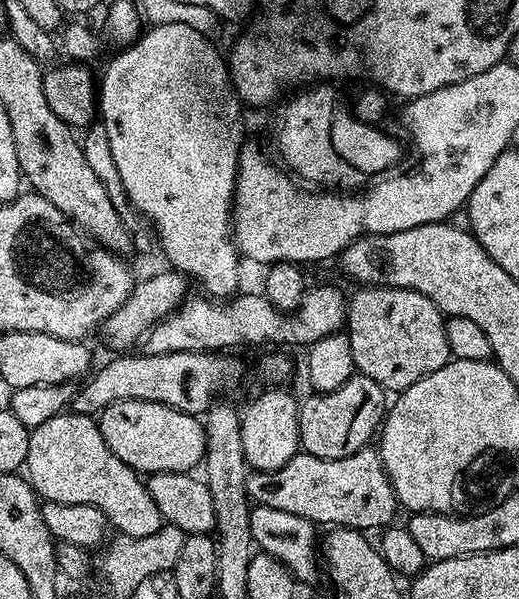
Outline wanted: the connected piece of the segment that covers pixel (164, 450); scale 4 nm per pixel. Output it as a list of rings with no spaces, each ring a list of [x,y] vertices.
[[[121,400],[109,404],[97,418],[101,436],[113,455],[140,475],[161,472],[185,474],[202,463],[207,452],[207,432],[196,415],[183,414],[165,404],[145,400]]]

